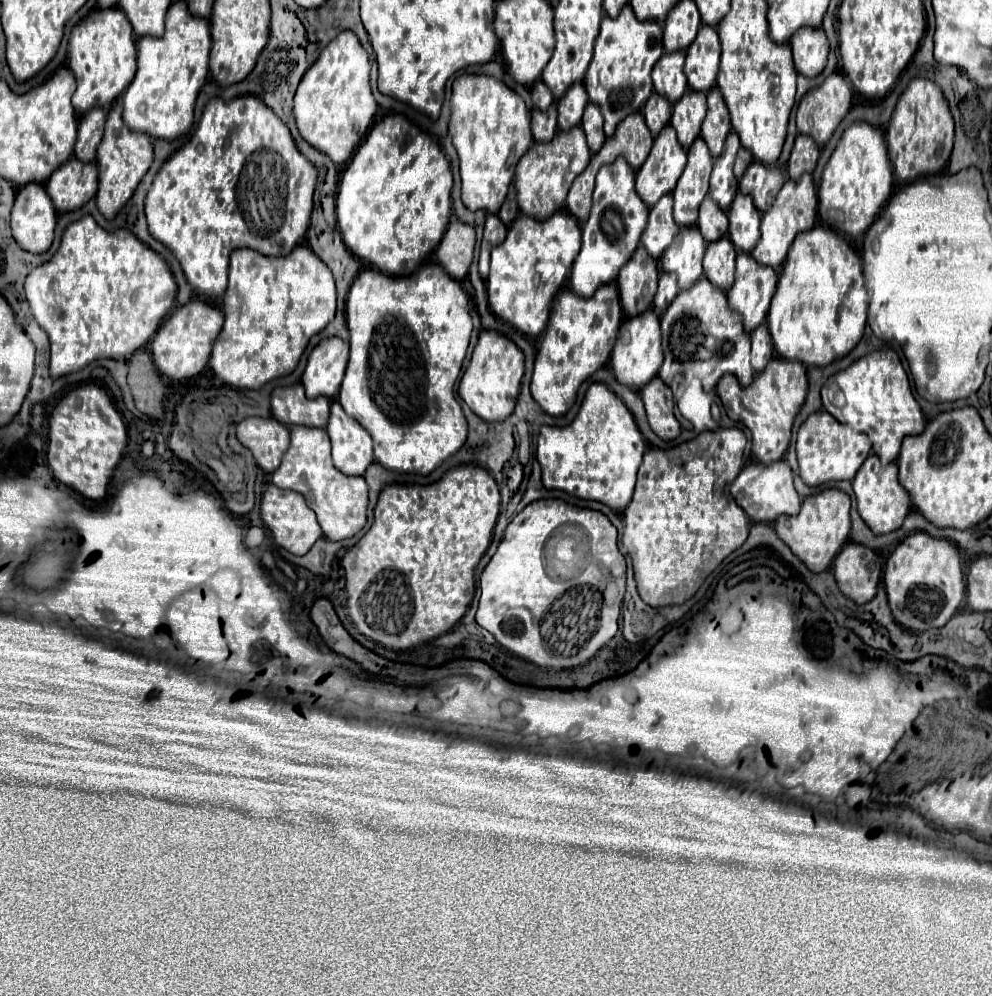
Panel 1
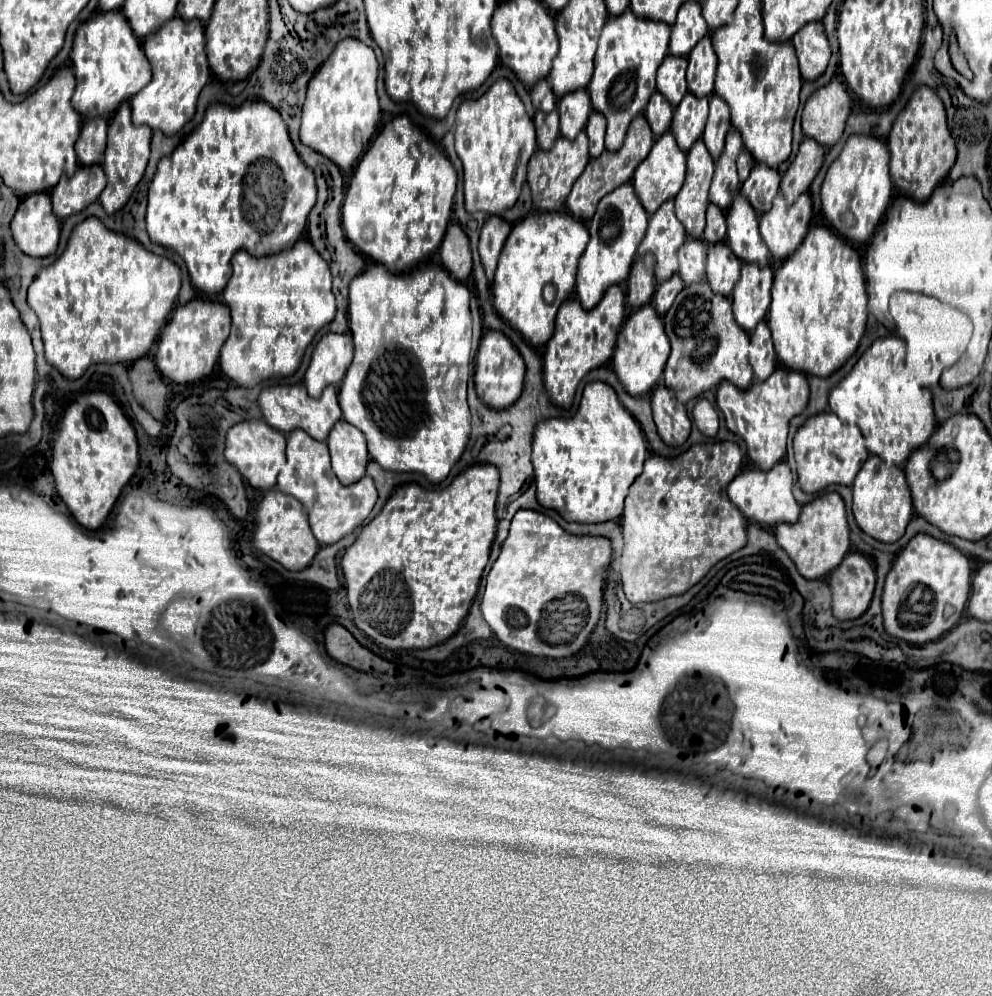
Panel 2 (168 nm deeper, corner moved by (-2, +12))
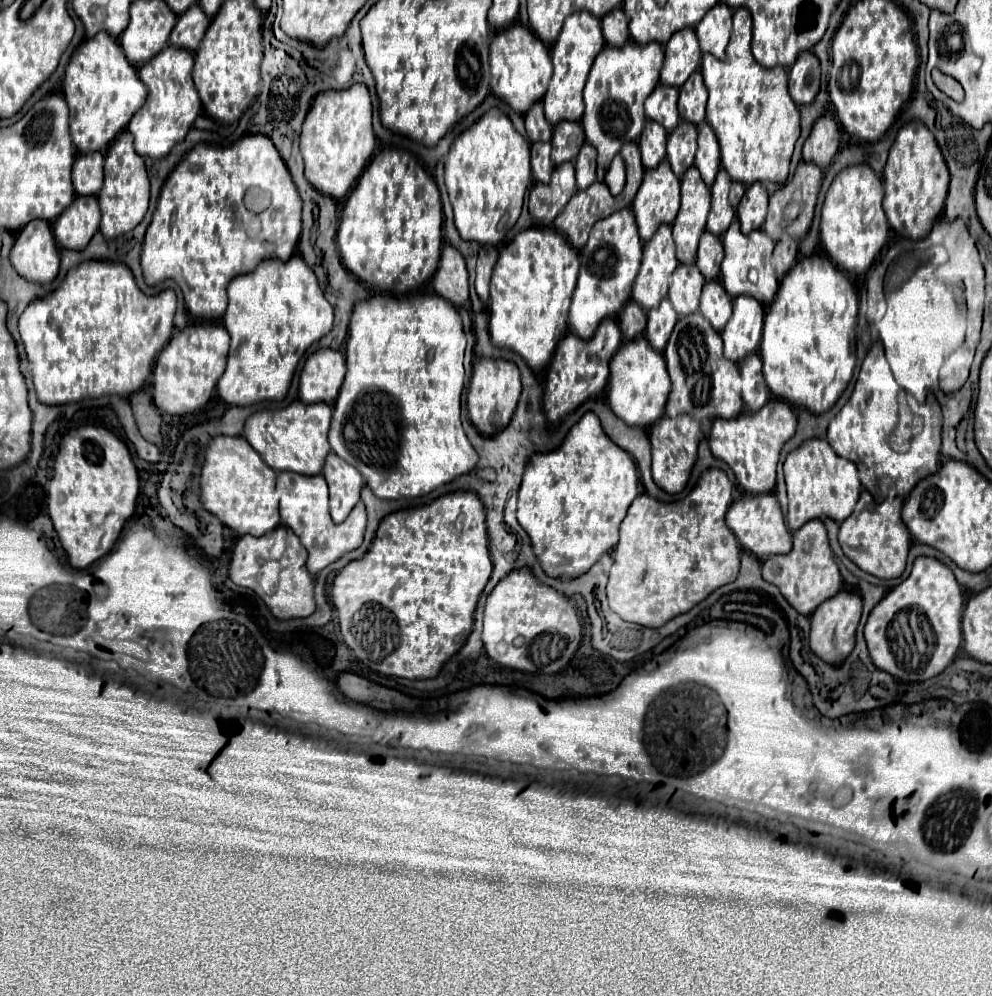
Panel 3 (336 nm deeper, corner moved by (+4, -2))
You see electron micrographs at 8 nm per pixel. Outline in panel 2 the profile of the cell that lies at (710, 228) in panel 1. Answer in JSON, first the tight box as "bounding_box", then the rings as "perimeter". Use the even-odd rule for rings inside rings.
{"bounding_box":[703,205,727,243],"perimeter":[[[709,205],[707,209],[707,227],[705,227],[705,233],[703,233],[703,239],[707,243],[721,243],[725,241],[725,231],[727,231],[727,225],[725,225],[725,211],[719,209],[717,205]]]}

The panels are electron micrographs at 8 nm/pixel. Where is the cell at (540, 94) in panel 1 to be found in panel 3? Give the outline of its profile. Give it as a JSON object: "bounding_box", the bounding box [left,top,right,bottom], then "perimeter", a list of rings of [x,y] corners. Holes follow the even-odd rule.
{"bounding_box":[525,101,553,143],"perimeter":[[[541,101],[533,103],[533,107],[525,113],[525,127],[527,127],[527,135],[531,141],[545,143],[551,139],[553,127],[543,115],[543,103]]]}

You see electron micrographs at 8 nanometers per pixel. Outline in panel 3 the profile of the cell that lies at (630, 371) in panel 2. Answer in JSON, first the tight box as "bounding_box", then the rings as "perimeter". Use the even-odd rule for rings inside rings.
{"bounding_box":[607,337,671,427],"perimeter":[[[645,337],[631,339],[629,343],[621,345],[617,355],[613,355],[609,367],[611,375],[609,375],[607,401],[613,413],[627,425],[639,425],[639,427],[653,425],[663,415],[663,407],[671,387],[663,355],[659,351],[653,351],[653,347],[649,347],[649,341]]]}

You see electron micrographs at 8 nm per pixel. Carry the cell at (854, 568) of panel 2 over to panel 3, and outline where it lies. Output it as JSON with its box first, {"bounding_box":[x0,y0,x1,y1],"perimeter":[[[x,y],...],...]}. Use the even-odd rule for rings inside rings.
{"bounding_box":[811,589,863,665],"perimeter":[[[841,589],[837,595],[829,597],[825,603],[821,603],[813,613],[811,613],[811,649],[823,657],[829,663],[839,665],[841,661],[845,661],[845,657],[851,653],[853,645],[855,645],[855,631],[861,619],[861,611],[863,611],[863,599],[859,593],[855,591],[847,591]]]}

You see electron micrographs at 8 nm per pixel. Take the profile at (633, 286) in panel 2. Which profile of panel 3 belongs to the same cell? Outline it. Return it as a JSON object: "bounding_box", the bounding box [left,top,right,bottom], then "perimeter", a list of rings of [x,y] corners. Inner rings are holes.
{"bounding_box":[619,299,647,339],"perimeter":[[[633,299],[623,307],[623,313],[619,315],[619,327],[623,331],[625,339],[635,339],[639,335],[643,335],[647,325],[647,315],[643,313],[643,309],[633,303]]]}

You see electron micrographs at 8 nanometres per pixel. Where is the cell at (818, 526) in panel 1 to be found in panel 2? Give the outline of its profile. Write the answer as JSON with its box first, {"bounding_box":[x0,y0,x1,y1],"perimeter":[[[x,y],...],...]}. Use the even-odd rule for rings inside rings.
{"bounding_box":[775,493,849,581],"perimeter":[[[827,493],[811,503],[803,505],[801,517],[795,525],[777,525],[775,537],[779,547],[791,557],[797,571],[813,581],[827,577],[847,555],[849,551],[849,527],[843,499],[837,493]]]}

